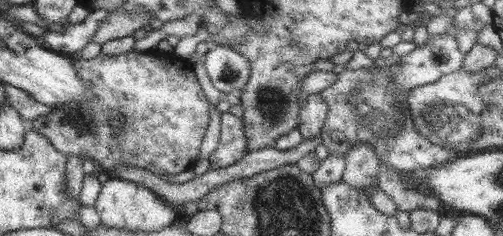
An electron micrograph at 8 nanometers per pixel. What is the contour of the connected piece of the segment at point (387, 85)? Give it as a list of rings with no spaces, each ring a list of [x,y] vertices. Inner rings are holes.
[[[365,67],[354,71],[341,71],[338,75],[339,77],[337,77],[333,86],[317,94],[328,105],[328,110],[320,129],[322,144],[327,149],[327,155],[341,154],[343,156],[355,142],[369,144],[372,150],[375,150],[375,153],[378,155],[379,162],[389,164],[400,173],[406,174],[412,173],[416,169],[437,168],[442,163],[452,161],[456,158],[449,149],[433,145],[414,128],[407,103],[409,92],[399,92],[397,86],[389,78],[385,78],[385,75],[375,72],[375,68]],[[337,131],[343,133],[343,137],[345,137],[343,141],[335,142],[331,140],[331,133],[337,133]]]

